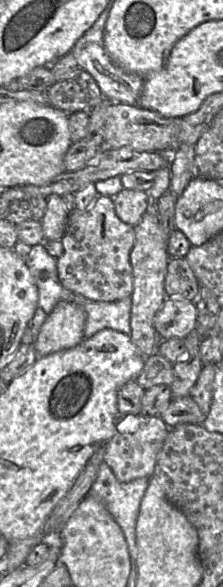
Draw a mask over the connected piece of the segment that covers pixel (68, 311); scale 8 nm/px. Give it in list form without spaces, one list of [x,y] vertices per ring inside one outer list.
[[[60,301],[40,328],[34,341],[38,356],[70,349],[84,339],[86,313],[77,304]]]

